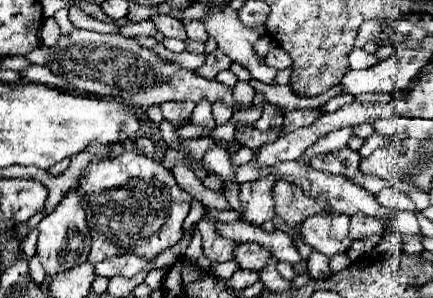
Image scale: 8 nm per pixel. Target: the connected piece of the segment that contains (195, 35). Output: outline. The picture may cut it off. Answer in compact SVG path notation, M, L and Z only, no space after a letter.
M194 19L194 22L186 22L184 27L187 37L194 42L206 43L208 41L209 37L201 20Z

